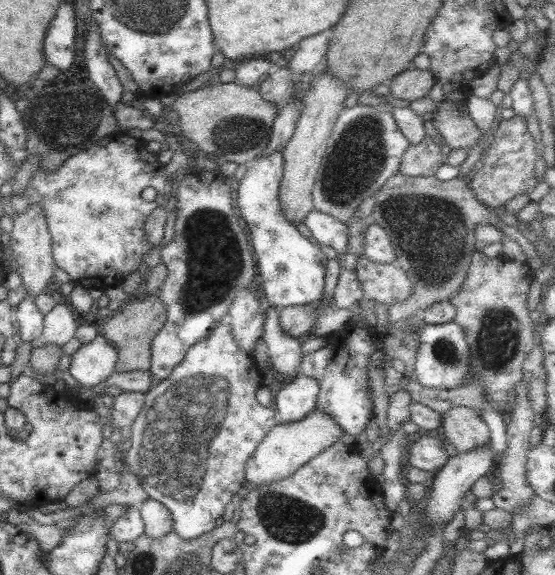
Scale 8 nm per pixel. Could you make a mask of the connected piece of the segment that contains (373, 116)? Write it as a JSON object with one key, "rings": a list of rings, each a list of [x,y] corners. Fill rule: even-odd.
{"rings":[[[357,104],[355,106],[343,107],[338,115],[332,134],[328,139],[328,147],[323,157],[324,162],[320,163],[315,183],[311,193],[313,196],[313,208],[317,211],[329,214],[344,224],[348,224],[350,218],[357,211],[362,200],[373,196],[373,194],[394,174],[401,172],[400,163],[402,156],[410,145],[407,138],[398,128],[393,114],[384,108],[380,110],[375,106]]]}

